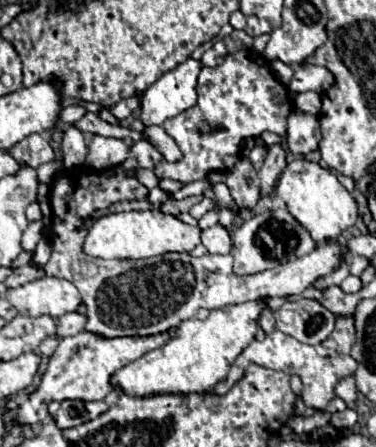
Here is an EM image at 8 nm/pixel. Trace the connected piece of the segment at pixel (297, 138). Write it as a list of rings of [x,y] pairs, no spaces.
[[[293,110],[289,114],[287,122],[287,148],[295,156],[305,156],[319,148],[319,122],[313,118],[307,118],[311,114],[305,114],[301,110]]]

